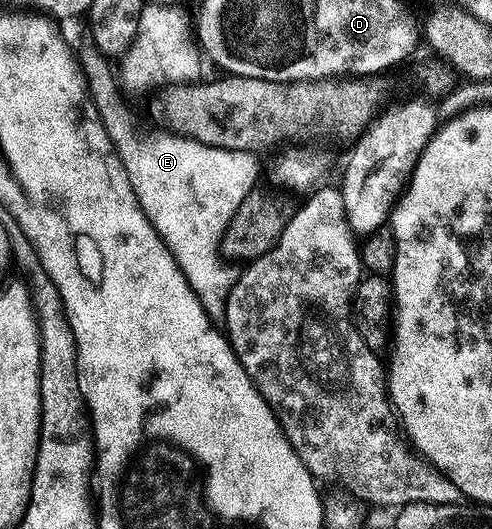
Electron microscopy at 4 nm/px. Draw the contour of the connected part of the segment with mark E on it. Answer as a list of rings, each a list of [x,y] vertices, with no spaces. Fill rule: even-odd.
[[[119,81],[103,85],[103,93],[99,93],[99,102],[95,104],[99,119],[107,128],[119,162],[125,167],[143,216],[169,247],[208,317],[222,318],[237,273],[221,258],[220,245],[230,220],[255,189],[255,168],[259,165],[255,157],[258,156],[245,149],[209,147],[171,131],[162,131],[156,137],[142,137],[135,133],[135,121],[120,89]]]

